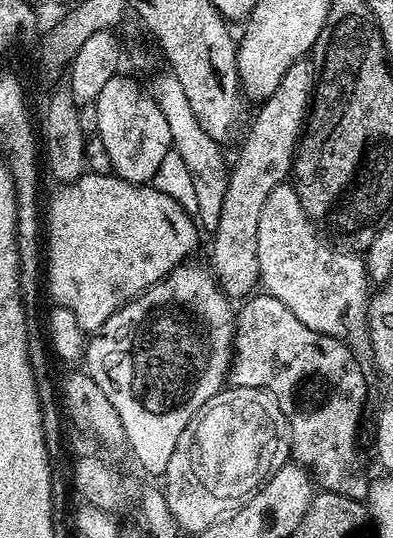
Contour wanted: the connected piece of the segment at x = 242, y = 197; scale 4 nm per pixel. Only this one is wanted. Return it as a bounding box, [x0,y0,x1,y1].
[208,58,316,298]

